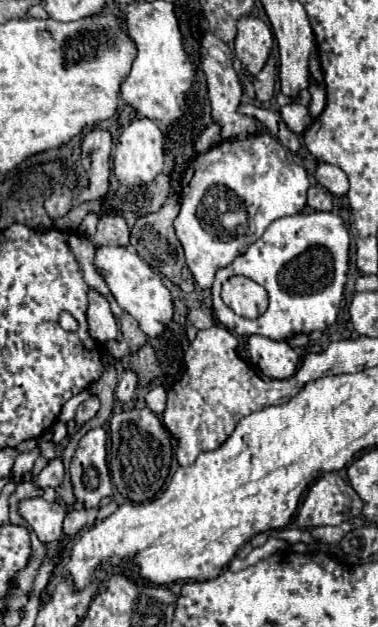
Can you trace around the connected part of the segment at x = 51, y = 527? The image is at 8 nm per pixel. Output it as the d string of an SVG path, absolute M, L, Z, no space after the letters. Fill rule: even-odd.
M27 498L19 502L19 514L43 544L61 538L63 520L67 516L67 508L61 502L37 502L37 498Z

